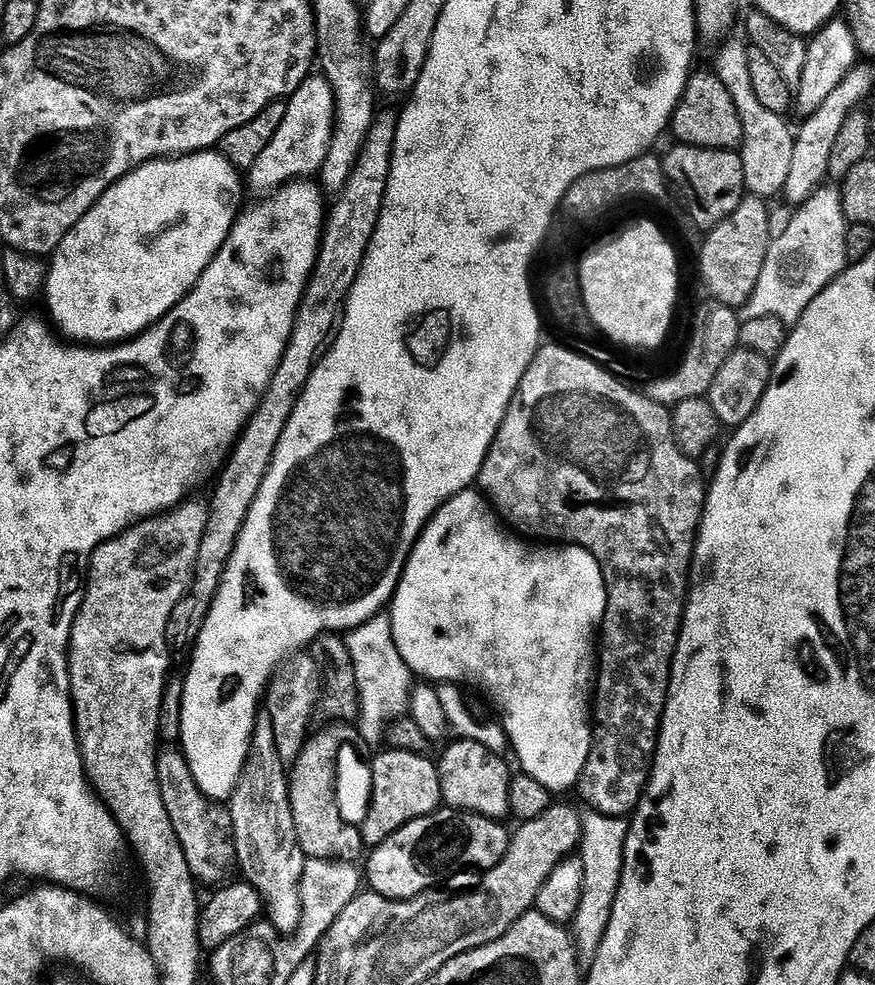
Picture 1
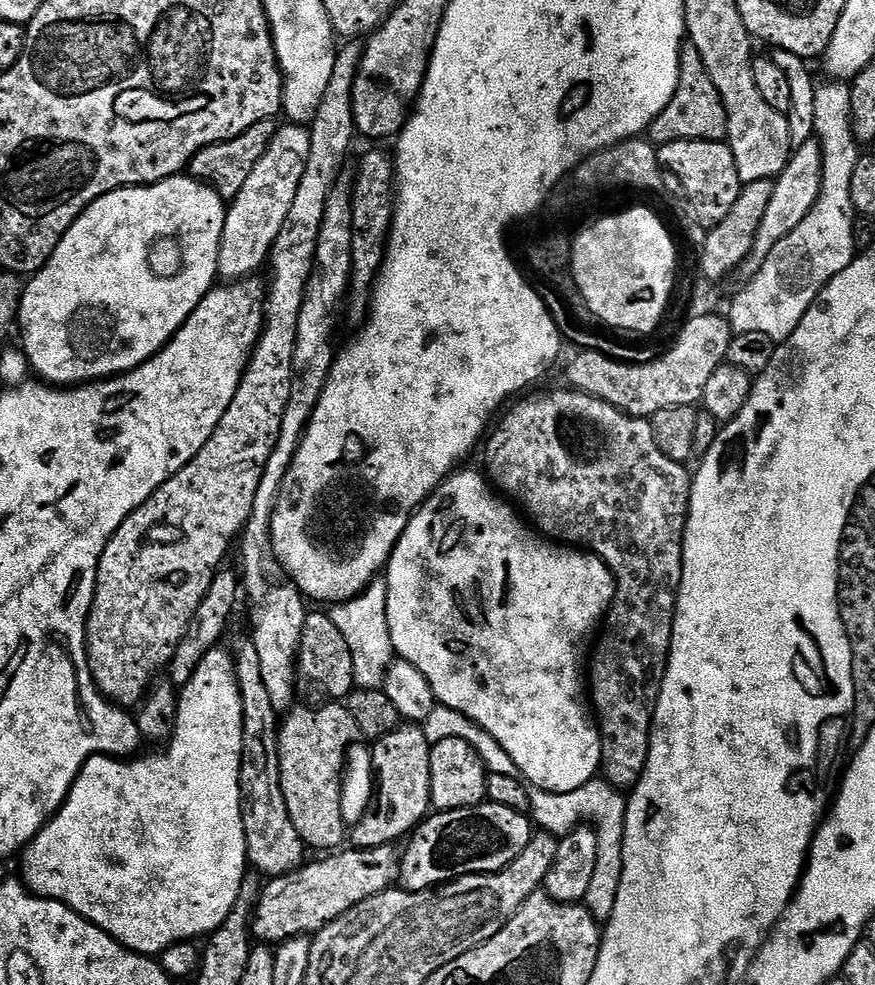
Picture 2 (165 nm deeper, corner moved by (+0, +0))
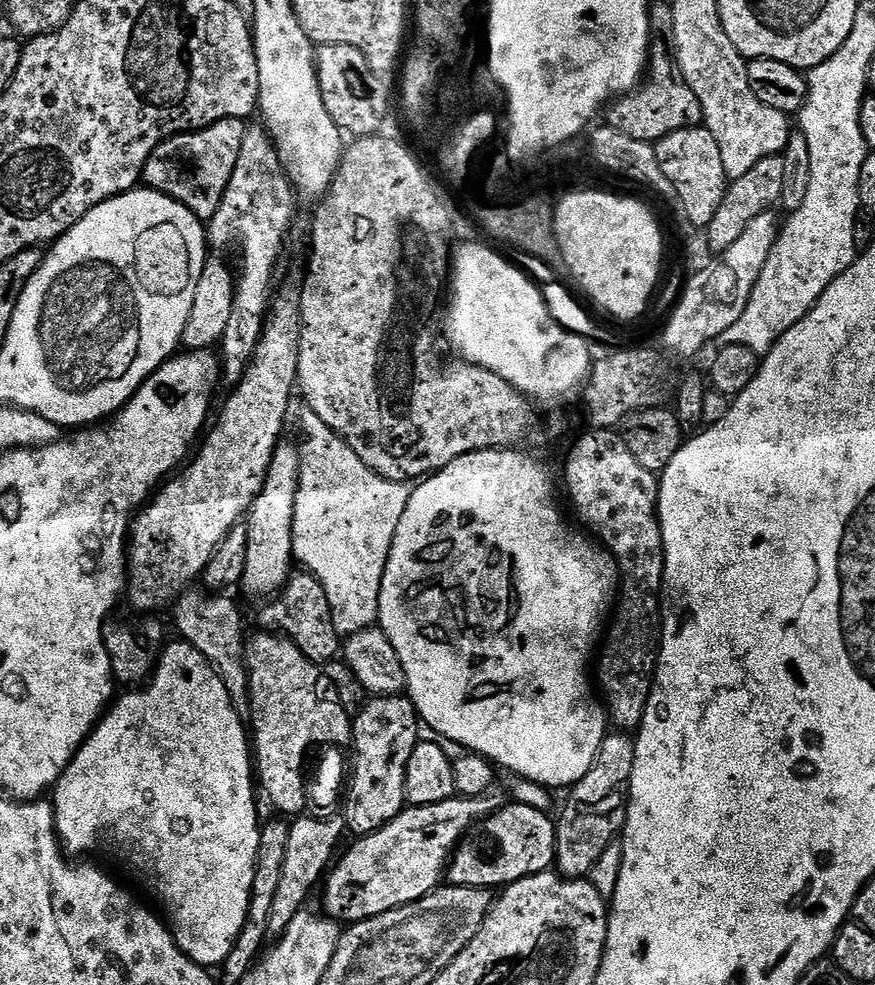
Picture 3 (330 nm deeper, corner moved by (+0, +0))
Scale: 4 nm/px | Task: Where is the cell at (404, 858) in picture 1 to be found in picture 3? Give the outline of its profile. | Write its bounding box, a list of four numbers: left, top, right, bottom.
[446,802,556,890]

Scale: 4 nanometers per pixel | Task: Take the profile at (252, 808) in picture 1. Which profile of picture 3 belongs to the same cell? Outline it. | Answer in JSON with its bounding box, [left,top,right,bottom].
[175,590,249,714]

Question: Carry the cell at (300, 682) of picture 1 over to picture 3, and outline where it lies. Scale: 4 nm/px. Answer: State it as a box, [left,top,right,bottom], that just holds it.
[242,443,300,598]

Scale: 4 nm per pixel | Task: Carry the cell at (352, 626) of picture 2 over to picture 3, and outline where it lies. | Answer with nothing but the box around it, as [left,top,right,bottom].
[292,410,412,638]

